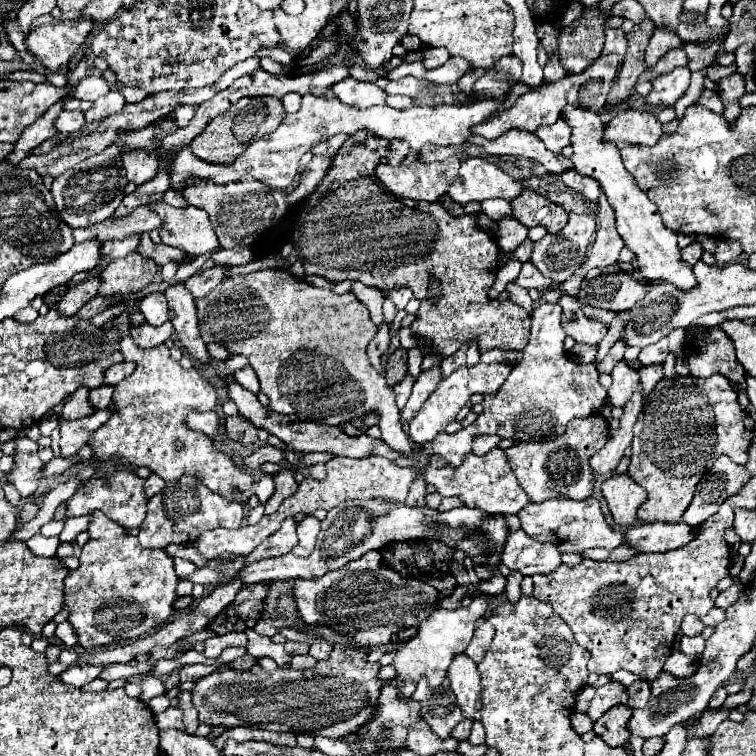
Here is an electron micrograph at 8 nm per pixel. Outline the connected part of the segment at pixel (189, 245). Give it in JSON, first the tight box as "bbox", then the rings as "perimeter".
{"bbox":[148,201,218,255],"perimeter":[[[164,201],[148,203],[148,207],[162,219],[162,227],[158,229],[162,243],[186,249],[190,255],[206,255],[218,247],[216,233],[204,209],[190,205],[172,207]]]}

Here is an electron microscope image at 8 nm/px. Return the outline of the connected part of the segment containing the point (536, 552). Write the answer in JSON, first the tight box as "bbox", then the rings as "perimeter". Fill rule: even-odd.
{"bbox":[502,529,560,575],"perimeter":[[[522,529],[508,535],[502,563],[508,569],[520,571],[522,575],[536,575],[536,573],[550,573],[550,569],[558,567],[560,551],[554,543],[542,543],[528,537]]]}

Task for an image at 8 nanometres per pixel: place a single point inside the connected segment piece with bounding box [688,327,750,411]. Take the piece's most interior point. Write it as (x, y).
(710, 352)

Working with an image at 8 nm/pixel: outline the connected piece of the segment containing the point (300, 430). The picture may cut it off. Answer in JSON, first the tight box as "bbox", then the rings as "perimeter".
{"bbox":[224,377,400,461],"perimeter":[[[224,377],[226,387],[228,387],[228,397],[236,403],[240,415],[244,419],[248,419],[250,423],[254,423],[258,429],[266,429],[270,435],[276,435],[282,443],[286,443],[290,449],[294,451],[326,451],[332,455],[346,455],[346,457],[370,457],[370,455],[382,455],[390,461],[394,461],[396,457],[400,457],[398,453],[394,453],[384,441],[380,439],[372,439],[368,435],[360,435],[360,437],[348,437],[340,431],[340,427],[330,427],[330,425],[320,425],[320,423],[310,423],[310,421],[292,421],[288,415],[280,415],[274,413],[270,407],[262,407],[258,397],[252,391],[246,391],[238,381]]]}

